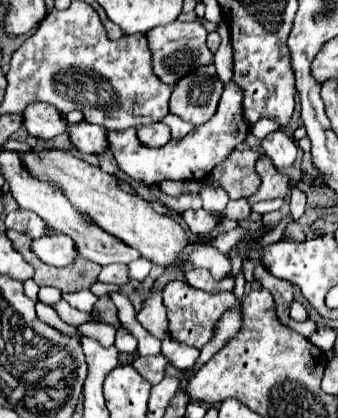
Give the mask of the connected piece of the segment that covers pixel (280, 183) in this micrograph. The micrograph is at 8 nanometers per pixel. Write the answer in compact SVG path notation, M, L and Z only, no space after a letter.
M260 157L258 163L256 163L256 171L262 179L260 183L260 189L248 198L248 203L254 205L258 201L268 201L268 199L284 198L284 195L288 193L288 185L290 185L290 179L282 173L278 173L272 165L270 165L270 159L268 157Z

